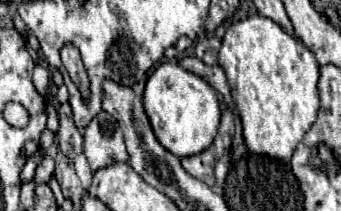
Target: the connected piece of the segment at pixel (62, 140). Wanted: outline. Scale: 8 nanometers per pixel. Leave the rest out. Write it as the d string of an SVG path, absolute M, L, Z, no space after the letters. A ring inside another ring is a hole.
M68 103L60 105L58 117L60 117L60 129L56 131L56 143L64 155L74 159L78 153L82 153L82 135L72 121L72 109Z

